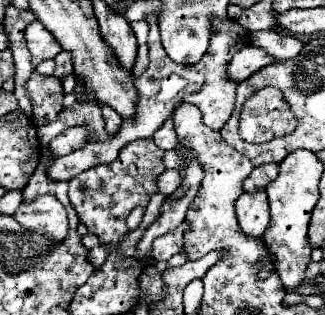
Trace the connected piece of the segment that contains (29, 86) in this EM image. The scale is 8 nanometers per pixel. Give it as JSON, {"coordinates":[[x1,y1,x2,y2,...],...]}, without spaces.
{"coordinates":[[31,73,29,81,25,83,25,89,29,93,29,101,33,107,33,117,37,125,47,125,57,119,59,111,63,109,63,85,61,79,49,75]]}

